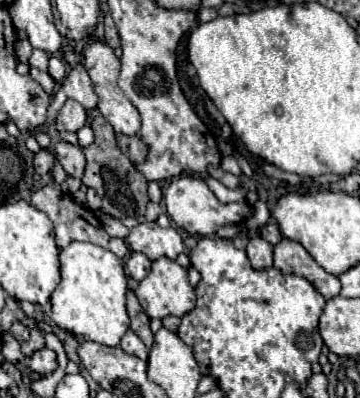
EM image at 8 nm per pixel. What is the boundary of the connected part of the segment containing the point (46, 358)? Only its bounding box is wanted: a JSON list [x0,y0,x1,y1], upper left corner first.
[30,349,58,373]

